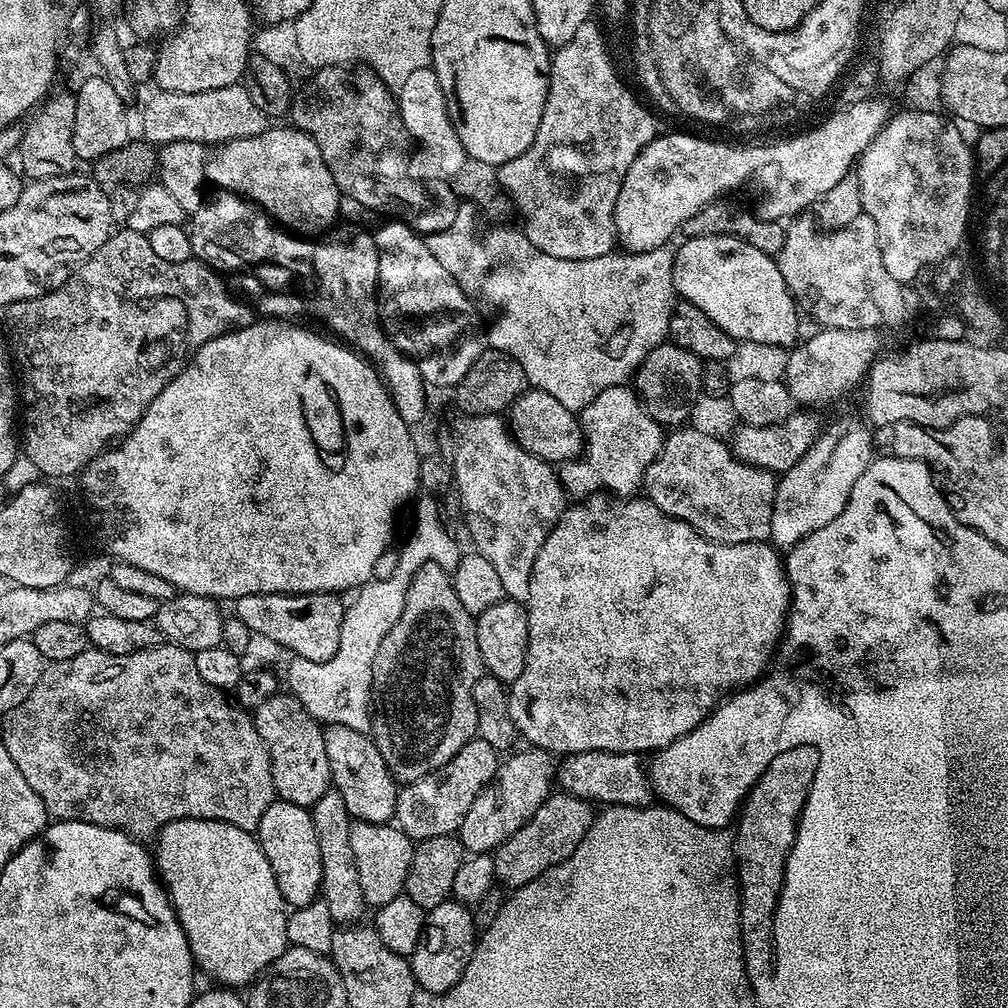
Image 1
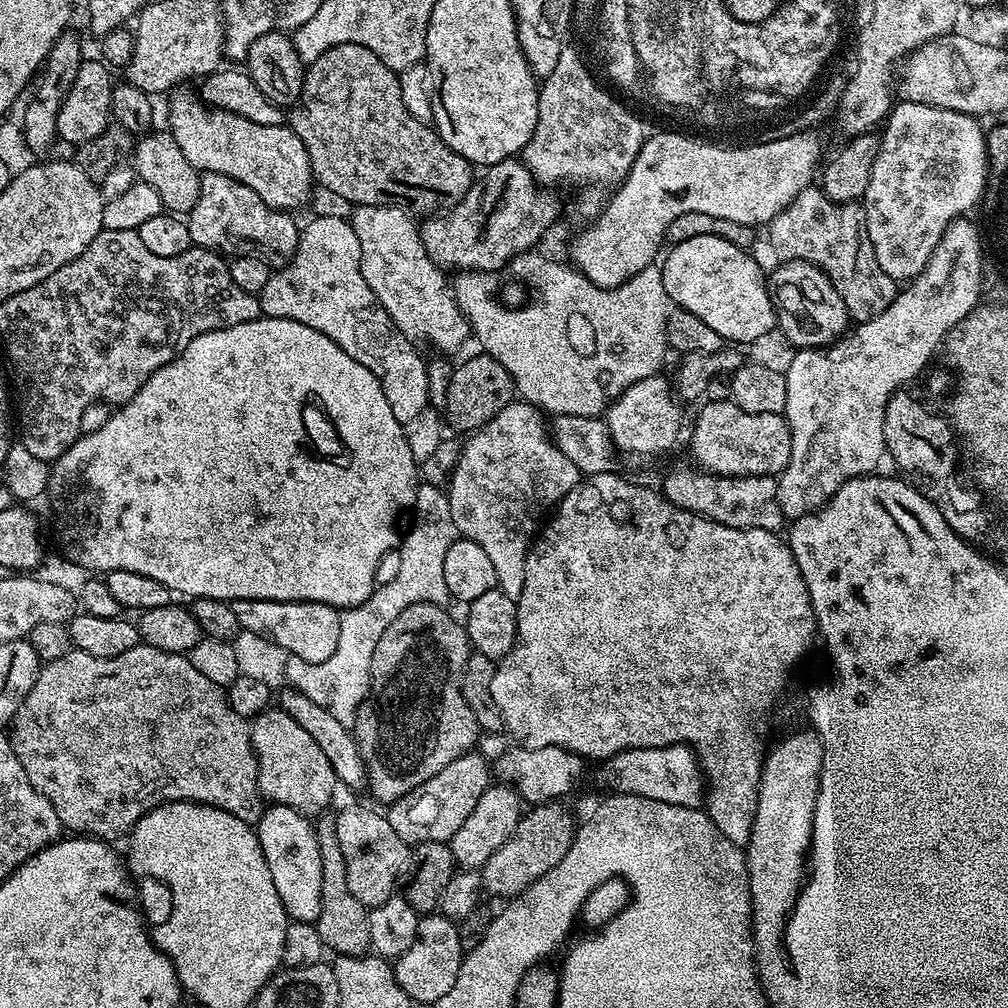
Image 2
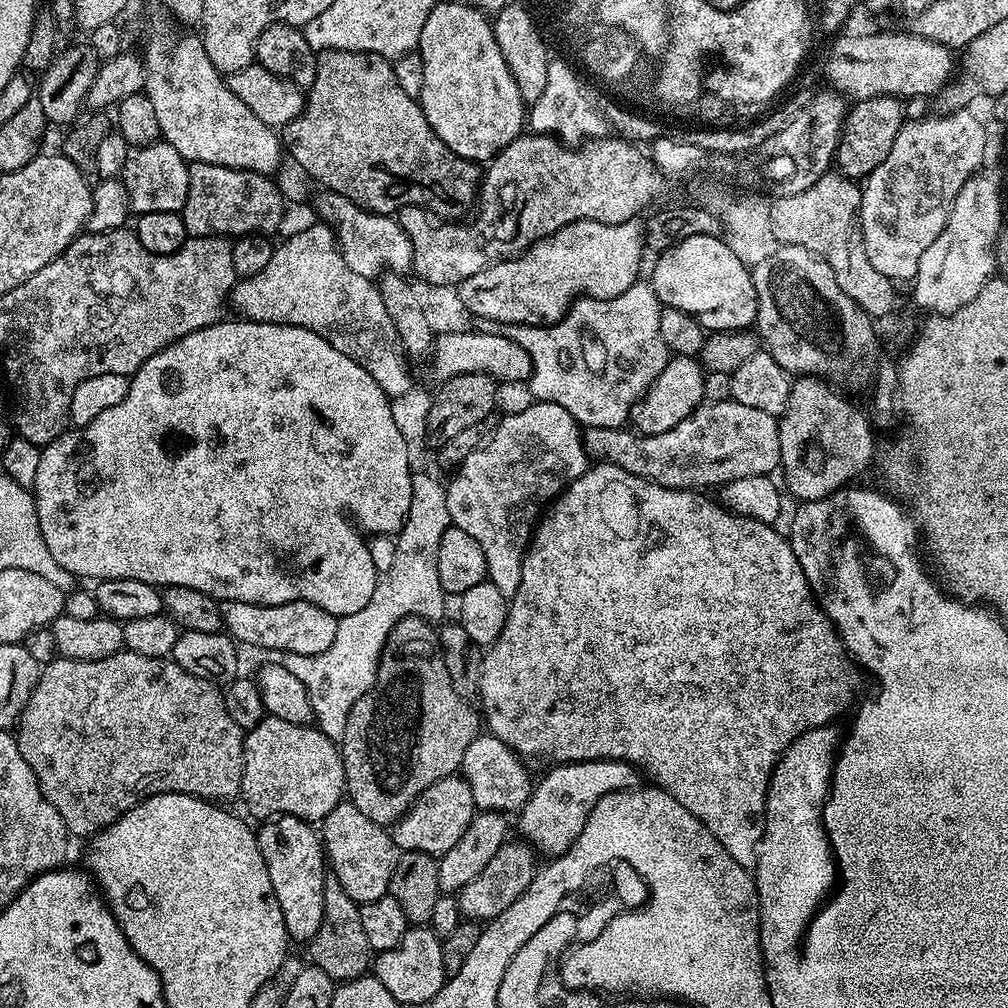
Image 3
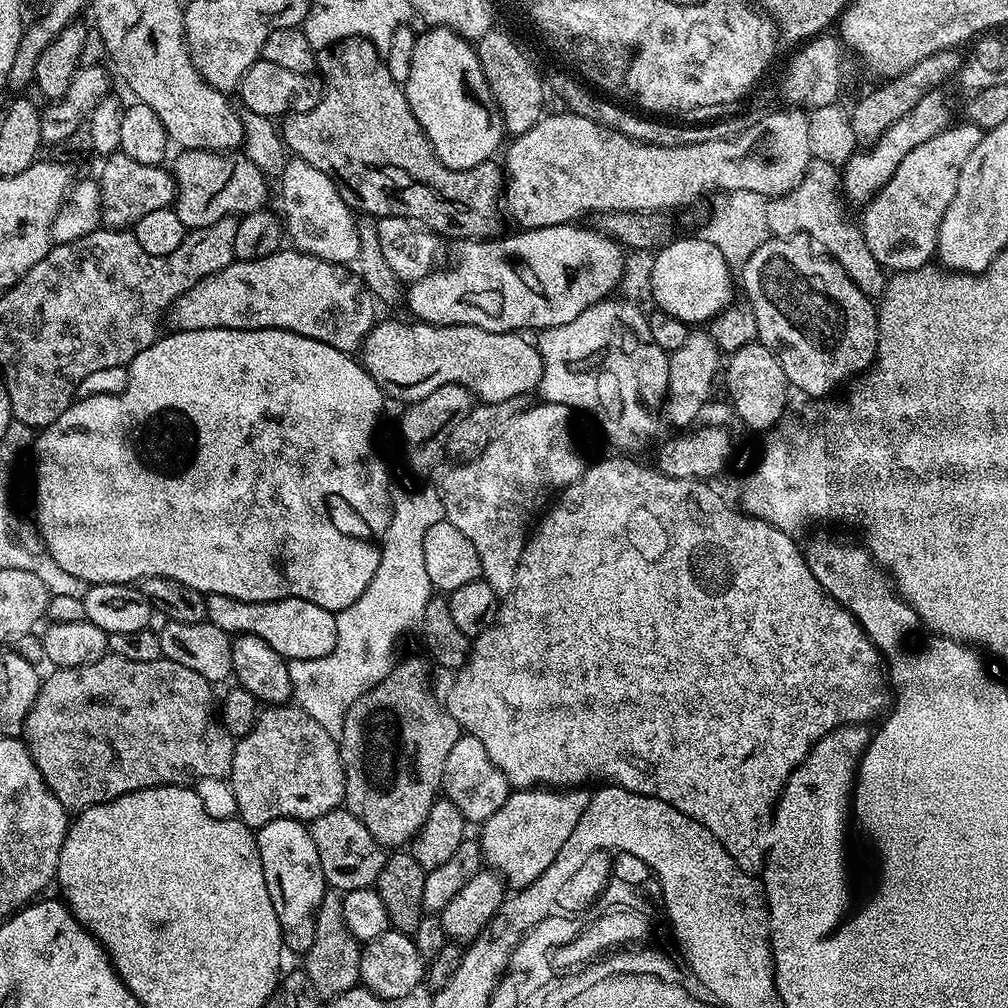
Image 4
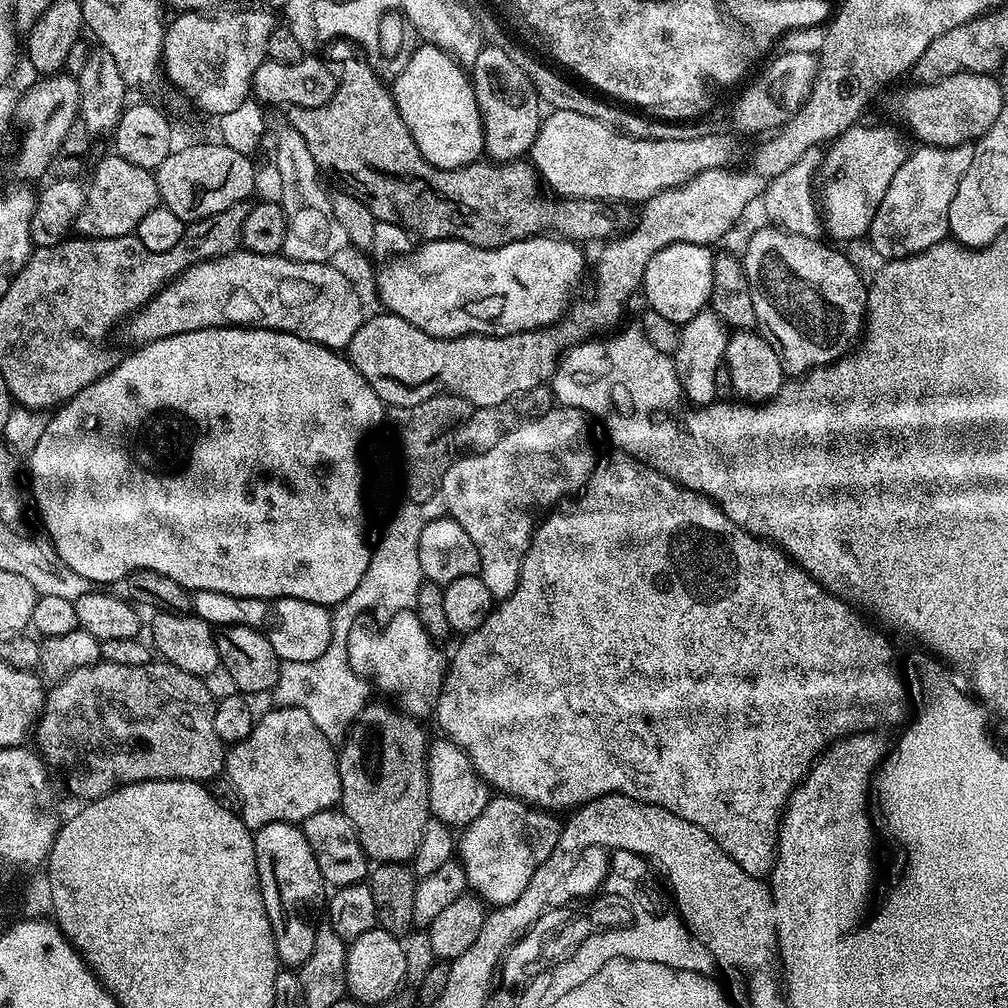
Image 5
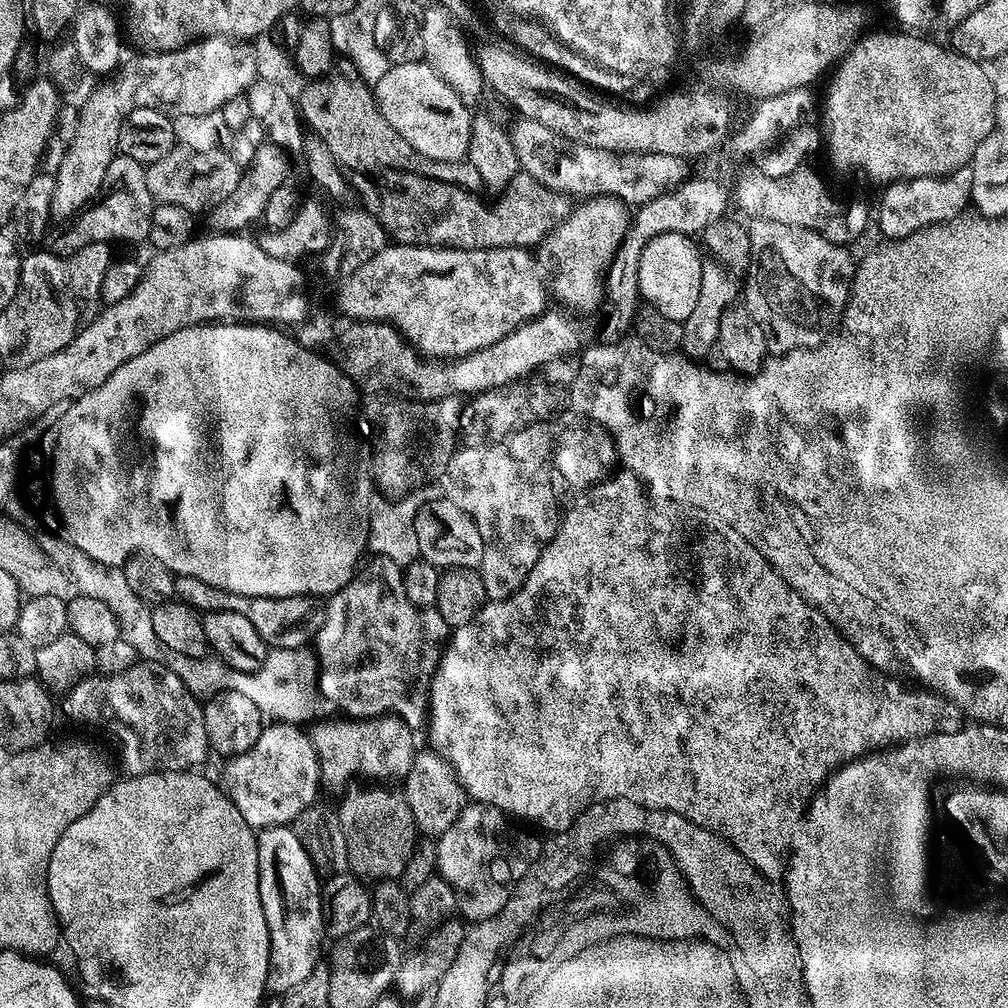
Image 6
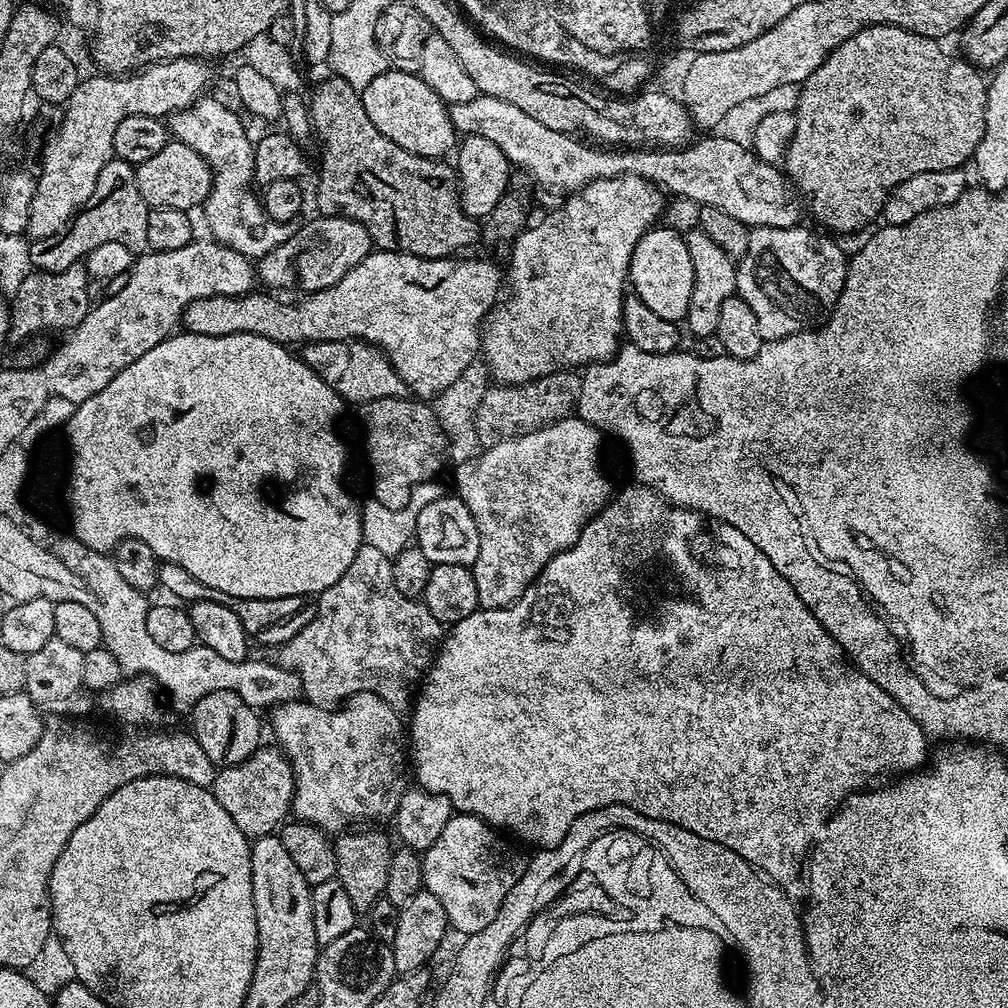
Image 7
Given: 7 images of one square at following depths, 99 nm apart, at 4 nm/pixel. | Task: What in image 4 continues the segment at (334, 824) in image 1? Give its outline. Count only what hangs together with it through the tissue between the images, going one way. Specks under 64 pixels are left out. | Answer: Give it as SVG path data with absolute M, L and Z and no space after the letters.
M335 890L325 891L316 915L314 946L310 946L310 950L302 956L302 971L310 978L316 993L325 1001L330 1001L360 984L362 945L354 938L354 934L350 934L350 926L346 926L346 918L342 916L343 901L341 893Z

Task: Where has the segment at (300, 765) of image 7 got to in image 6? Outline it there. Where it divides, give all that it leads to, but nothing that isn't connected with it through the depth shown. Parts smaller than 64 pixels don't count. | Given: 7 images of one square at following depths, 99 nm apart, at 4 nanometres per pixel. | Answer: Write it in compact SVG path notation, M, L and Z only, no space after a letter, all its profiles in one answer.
M385 714L371 718L358 718L352 724L311 725L312 744L320 758L321 779L325 785L343 789L351 776L366 771L370 776L403 778L410 770L418 751L414 729L406 726L399 716Z

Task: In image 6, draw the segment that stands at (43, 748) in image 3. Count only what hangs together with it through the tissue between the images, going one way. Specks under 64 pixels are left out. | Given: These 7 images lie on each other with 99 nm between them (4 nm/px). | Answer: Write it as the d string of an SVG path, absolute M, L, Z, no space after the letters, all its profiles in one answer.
M141 659L130 670L122 670L122 674L93 674L85 676L63 693L64 712L76 724L85 724L88 728L97 728L105 732L110 739L116 740L120 747L120 764L130 776L141 776L151 772L187 772L201 767L207 756L210 756L208 739L206 738L206 722L201 701L186 690L182 678L174 674L164 664L155 660Z

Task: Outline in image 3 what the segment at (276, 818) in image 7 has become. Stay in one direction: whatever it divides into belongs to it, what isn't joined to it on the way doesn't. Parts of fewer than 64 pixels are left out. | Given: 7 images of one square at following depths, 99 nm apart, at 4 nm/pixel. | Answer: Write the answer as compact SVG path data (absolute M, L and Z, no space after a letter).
M265 715L258 726L247 729L239 799L248 807L249 817L257 816L257 821L267 822L278 816L296 816L300 820L320 822L345 796L344 759L340 757L337 741L326 738L319 728L312 724L282 722L282 718Z

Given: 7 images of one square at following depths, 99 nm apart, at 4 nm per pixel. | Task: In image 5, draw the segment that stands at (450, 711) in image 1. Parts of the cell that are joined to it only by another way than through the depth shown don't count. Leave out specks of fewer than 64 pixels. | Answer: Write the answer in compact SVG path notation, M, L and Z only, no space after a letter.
M369 703L360 712L360 718L352 726L338 752L340 765L339 807L350 818L358 834L358 842L369 861L381 864L403 864L411 861L422 839L422 830L430 818L428 811L428 745L421 721L389 706L387 703Z

